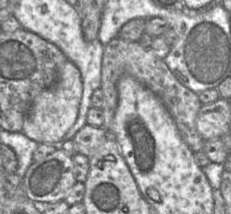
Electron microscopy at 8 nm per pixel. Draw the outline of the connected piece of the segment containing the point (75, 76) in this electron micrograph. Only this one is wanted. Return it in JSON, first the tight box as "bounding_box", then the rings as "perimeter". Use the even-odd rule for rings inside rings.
{"bounding_box":[22,61,83,144],"perimeter":[[[69,61],[63,65],[58,80],[49,88],[41,91],[25,118],[22,132],[37,143],[61,144],[63,137],[75,123],[83,93],[83,84],[79,69]]]}

